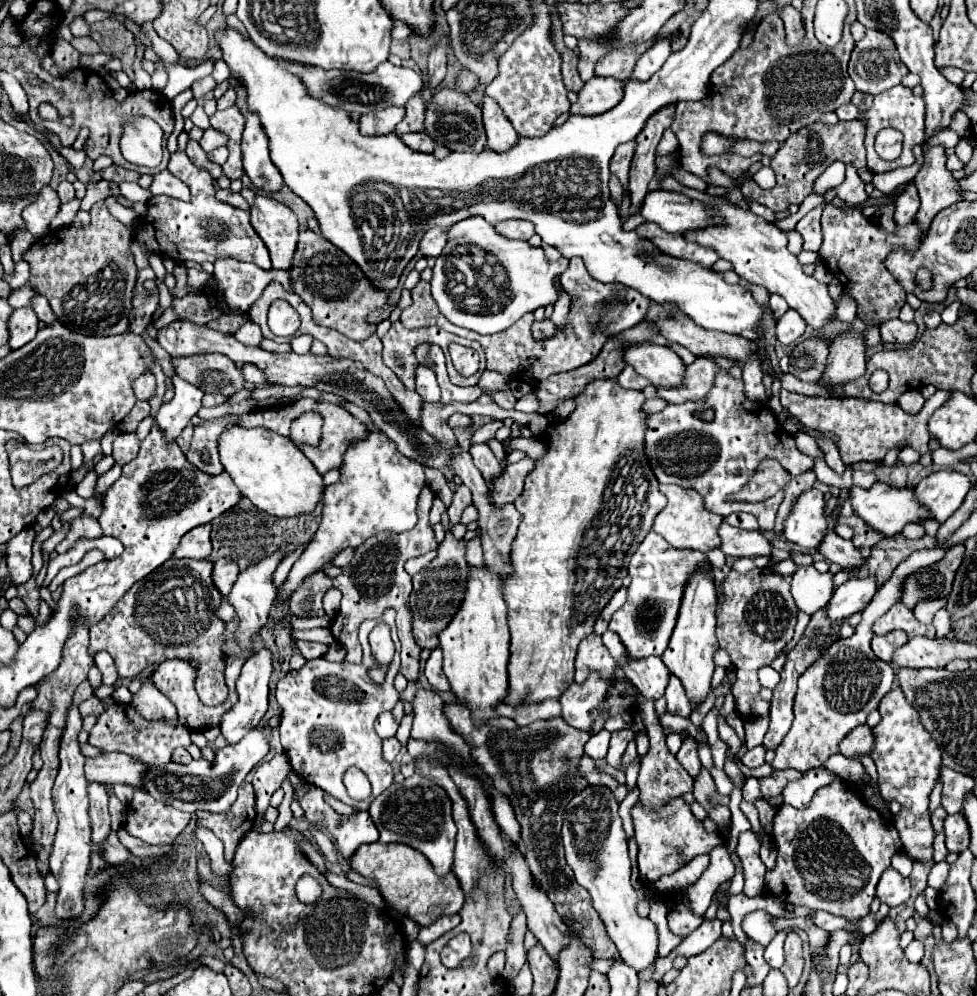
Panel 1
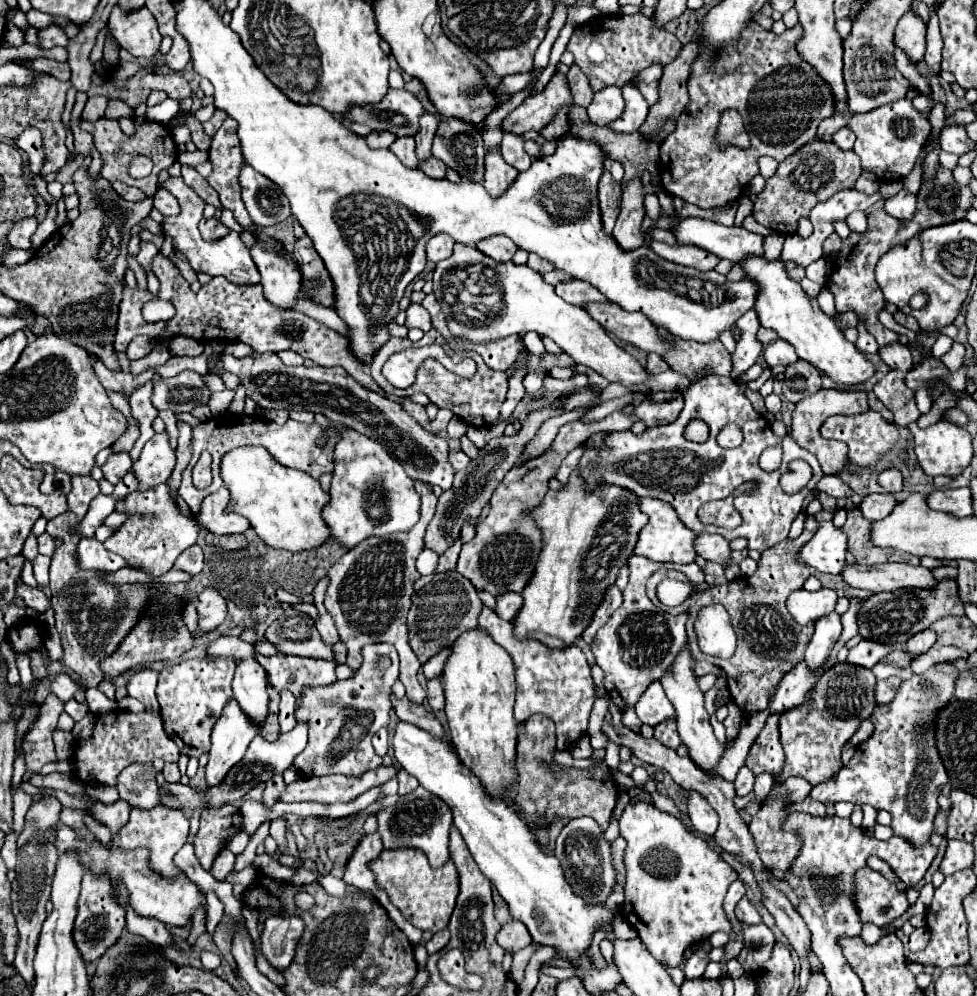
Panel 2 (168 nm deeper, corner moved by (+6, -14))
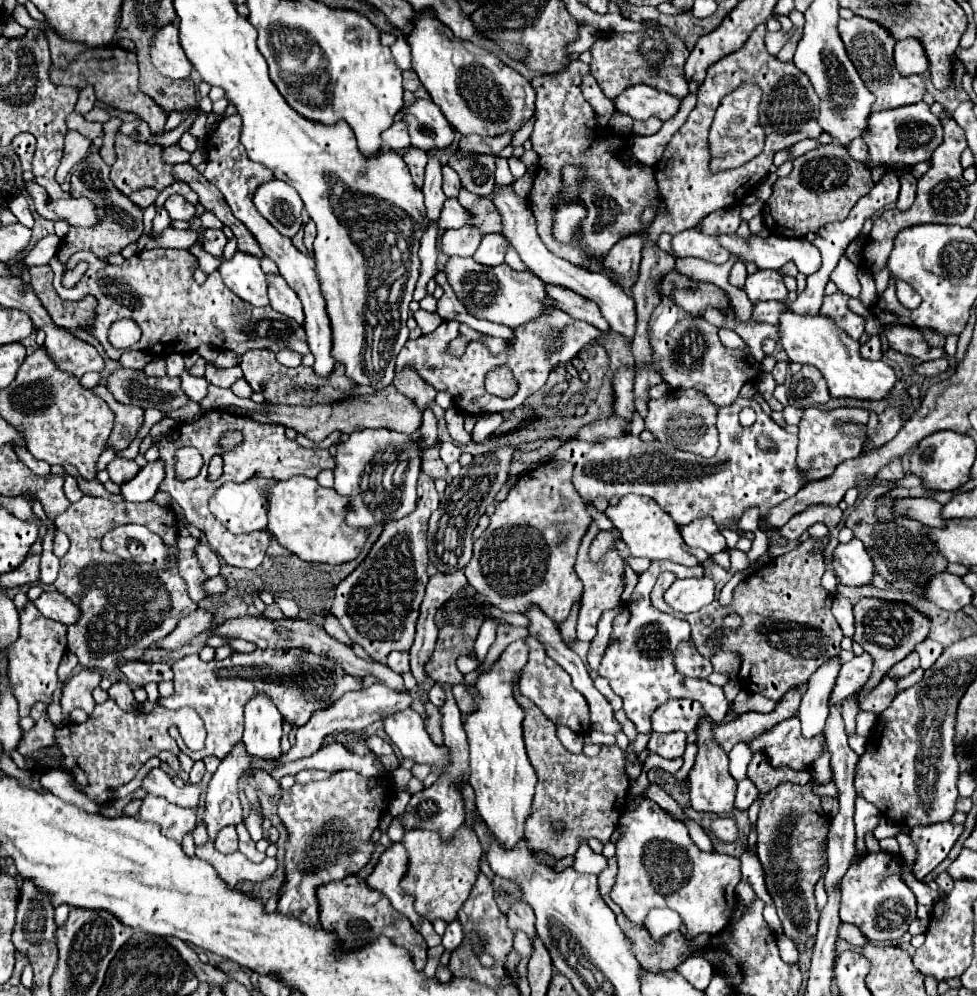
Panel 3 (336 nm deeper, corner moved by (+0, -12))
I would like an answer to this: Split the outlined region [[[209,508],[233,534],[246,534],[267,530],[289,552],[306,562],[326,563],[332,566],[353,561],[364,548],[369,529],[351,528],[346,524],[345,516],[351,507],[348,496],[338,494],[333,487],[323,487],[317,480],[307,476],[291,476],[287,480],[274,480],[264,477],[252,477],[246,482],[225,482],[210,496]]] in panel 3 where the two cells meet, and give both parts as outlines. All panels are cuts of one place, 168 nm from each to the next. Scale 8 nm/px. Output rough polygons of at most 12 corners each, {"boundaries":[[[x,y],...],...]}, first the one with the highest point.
{"boundaries":[[[307,476],[266,489],[267,529],[306,562],[353,561],[369,529]],[[277,480],[225,482],[210,512],[233,534],[267,530]]]}

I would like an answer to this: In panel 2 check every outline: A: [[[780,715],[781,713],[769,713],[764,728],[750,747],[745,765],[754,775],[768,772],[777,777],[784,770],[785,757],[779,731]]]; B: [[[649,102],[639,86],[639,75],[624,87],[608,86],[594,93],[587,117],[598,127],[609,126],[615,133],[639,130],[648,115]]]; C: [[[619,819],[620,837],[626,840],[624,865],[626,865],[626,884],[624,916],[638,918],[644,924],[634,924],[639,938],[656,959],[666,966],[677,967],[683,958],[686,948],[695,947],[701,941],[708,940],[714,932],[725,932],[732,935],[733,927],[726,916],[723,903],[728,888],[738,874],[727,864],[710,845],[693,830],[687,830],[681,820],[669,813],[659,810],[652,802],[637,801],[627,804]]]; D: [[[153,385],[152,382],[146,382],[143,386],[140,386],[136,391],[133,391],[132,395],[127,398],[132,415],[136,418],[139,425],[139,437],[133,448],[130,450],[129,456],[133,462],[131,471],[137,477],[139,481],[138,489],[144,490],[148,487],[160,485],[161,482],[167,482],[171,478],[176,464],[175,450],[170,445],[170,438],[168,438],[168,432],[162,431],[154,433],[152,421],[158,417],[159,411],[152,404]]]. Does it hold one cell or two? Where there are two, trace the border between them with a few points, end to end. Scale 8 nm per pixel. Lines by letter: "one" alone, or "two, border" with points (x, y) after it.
A: one
B: two, border (621, 87), (620, 91), (624, 108), (619, 116), (609, 125)
C: one
D: two, border (155, 433), (143, 445), (135, 463)

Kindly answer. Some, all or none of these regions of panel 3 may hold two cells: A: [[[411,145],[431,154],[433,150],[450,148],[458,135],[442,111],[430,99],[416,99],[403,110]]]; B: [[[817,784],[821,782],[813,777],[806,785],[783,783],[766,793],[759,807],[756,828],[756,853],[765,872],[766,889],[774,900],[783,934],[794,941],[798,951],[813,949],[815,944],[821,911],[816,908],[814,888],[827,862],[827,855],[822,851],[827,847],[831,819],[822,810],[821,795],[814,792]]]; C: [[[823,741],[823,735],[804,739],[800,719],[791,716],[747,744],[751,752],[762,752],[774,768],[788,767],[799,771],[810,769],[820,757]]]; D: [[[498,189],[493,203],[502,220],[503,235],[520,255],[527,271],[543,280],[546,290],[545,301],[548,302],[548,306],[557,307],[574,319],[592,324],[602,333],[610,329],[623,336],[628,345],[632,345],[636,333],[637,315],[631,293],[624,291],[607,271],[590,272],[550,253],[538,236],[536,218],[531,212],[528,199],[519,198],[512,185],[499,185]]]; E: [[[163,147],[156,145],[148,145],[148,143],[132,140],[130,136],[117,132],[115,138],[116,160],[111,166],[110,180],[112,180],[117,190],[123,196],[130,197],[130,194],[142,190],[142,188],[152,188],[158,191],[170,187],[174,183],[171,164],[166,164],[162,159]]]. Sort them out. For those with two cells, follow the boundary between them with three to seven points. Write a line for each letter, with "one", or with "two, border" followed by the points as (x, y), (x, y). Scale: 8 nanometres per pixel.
A: one
B: one
C: one
D: two, border (544, 283), (553, 283), (557, 286), (567, 287), (587, 299), (591, 299), (610, 328)
E: one

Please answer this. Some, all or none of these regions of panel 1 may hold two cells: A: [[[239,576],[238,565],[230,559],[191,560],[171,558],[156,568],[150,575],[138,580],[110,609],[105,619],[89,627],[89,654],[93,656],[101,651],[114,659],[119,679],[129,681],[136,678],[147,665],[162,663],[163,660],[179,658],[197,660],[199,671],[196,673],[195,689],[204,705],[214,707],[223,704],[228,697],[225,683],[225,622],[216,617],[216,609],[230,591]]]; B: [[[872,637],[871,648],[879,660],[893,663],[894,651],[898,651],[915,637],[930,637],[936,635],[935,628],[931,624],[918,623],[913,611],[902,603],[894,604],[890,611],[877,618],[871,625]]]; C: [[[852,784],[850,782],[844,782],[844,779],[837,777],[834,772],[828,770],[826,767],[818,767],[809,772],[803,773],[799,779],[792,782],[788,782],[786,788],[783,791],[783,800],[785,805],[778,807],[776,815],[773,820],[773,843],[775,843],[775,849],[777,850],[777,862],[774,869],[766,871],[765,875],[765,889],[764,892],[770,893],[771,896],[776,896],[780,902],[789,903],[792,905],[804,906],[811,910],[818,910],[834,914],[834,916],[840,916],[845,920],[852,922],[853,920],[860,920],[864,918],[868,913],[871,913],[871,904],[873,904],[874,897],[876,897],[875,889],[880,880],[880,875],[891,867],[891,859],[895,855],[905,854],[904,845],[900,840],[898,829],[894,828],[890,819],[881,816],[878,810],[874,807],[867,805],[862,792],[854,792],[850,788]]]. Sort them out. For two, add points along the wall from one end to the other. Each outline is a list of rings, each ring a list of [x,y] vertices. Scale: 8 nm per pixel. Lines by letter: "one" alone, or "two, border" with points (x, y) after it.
A: two, border (213, 561), (210, 579), (222, 598)
B: two, border (875, 635), (884, 635), (892, 630), (901, 630), (909, 638)
C: two, border (837, 777), (832, 783), (821, 787), (804, 807), (799, 808), (789, 804), (785, 805)

